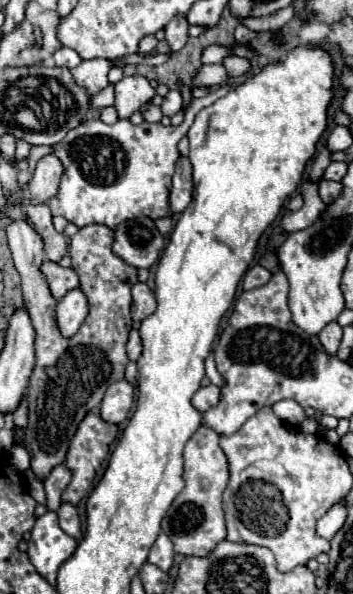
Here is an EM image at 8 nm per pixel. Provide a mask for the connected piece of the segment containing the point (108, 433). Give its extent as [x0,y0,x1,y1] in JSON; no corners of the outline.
[61,413,117,505]

